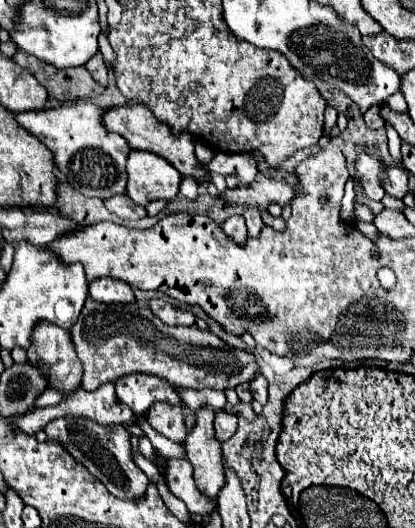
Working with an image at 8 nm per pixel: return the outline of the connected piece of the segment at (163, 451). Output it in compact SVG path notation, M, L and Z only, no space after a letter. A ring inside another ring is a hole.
M137 416L137 425L144 431L152 442L153 447L157 453L165 458L180 458L187 459L185 448L179 444L162 436L156 430L154 430L147 422L145 416Z

